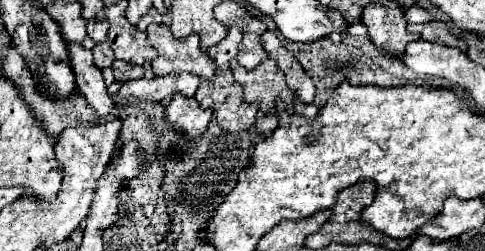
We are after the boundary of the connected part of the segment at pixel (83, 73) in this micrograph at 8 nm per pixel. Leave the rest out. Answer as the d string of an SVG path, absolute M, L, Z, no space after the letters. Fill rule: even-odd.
M80 44L68 46L68 52L80 94L86 98L86 102L94 108L94 112L100 118L108 116L114 108L114 102L106 92L100 68L96 68L92 62L92 52L84 50Z

